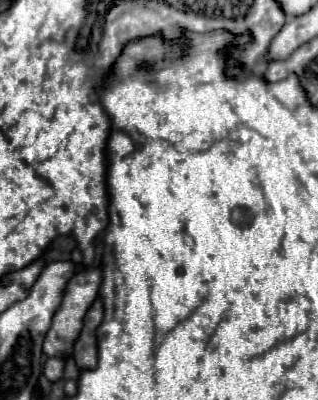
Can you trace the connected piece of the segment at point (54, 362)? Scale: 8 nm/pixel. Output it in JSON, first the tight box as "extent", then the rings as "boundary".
{"extent":[43,359,63,381],"boundary":[[[47,359],[43,373],[49,381],[57,381],[63,377],[63,361],[61,359]]]}

